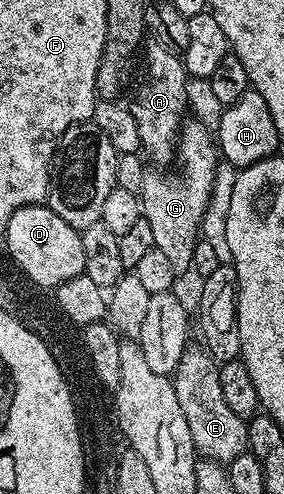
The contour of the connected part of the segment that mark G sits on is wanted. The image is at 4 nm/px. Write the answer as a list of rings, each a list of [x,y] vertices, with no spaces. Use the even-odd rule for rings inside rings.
[[[195,119],[187,120],[185,124],[182,125],[181,133],[179,133],[178,135],[177,148],[176,148],[176,161],[177,164],[180,163],[182,164],[182,166],[179,167],[178,173],[174,175],[170,173],[164,173],[168,171],[156,171],[160,173],[154,173],[154,171],[148,171],[144,175],[144,187],[142,188],[142,192],[140,194],[140,200],[142,203],[142,217],[144,219],[148,219],[148,223],[152,230],[152,239],[154,240],[154,248],[161,251],[162,254],[164,254],[164,256],[167,257],[168,263],[172,263],[172,267],[174,268],[175,274],[182,275],[182,272],[184,272],[185,269],[189,270],[192,266],[192,251],[196,247],[196,243],[198,242],[198,240],[200,240],[200,230],[202,228],[202,216],[205,213],[206,204],[208,204],[209,202],[209,195],[210,192],[212,191],[214,172],[217,169],[218,164],[220,162],[220,153],[219,150],[216,148],[215,142],[212,140],[211,130],[207,129],[205,126],[203,126],[200,122],[198,122]]]

